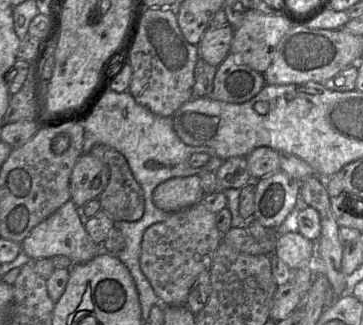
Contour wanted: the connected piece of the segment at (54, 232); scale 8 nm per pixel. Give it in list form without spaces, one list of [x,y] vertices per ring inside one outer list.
[[[70,199],[30,231],[21,242],[21,250],[32,260],[66,256],[73,264],[80,264],[93,259],[102,250],[102,246],[91,239],[80,220],[77,206]]]

